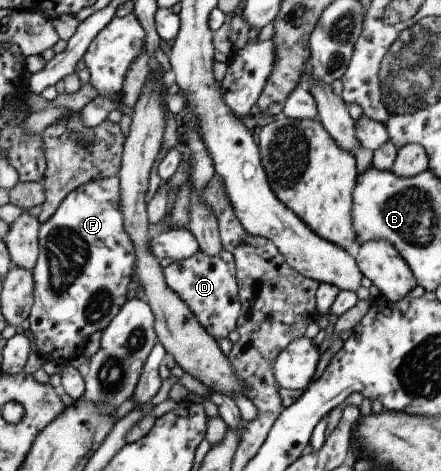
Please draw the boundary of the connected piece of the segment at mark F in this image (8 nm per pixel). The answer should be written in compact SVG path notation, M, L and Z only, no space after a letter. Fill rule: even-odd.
M118 177L91 179L69 192L54 213L39 225L37 250L38 255L31 271L32 305L27 322L37 352L46 361L62 369L83 354L89 336L93 332L102 332L126 300L135 254L133 244L123 228L123 216L119 212Z

